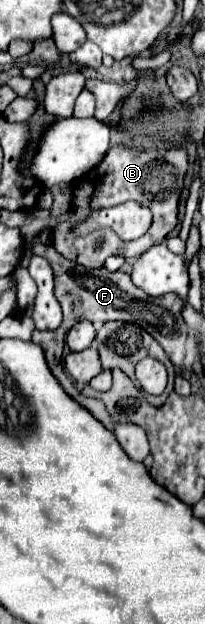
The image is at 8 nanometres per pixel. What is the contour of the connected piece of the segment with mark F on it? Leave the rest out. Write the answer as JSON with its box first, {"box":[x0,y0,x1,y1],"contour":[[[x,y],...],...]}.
{"box":[33,241,187,429],"contour":[[[37,241],[37,245],[33,247],[35,255],[45,257],[53,271],[55,271],[55,297],[61,303],[63,309],[63,323],[59,329],[55,331],[33,331],[33,341],[37,345],[43,347],[45,351],[45,359],[47,365],[51,369],[51,373],[57,377],[57,381],[61,383],[61,387],[77,401],[81,403],[85,409],[89,409],[93,413],[93,417],[97,417],[107,429],[111,429],[111,417],[105,409],[105,405],[97,399],[87,399],[83,397],[75,387],[71,377],[65,373],[63,365],[61,365],[61,351],[63,351],[63,337],[65,333],[81,319],[91,321],[91,323],[105,323],[105,321],[129,321],[135,323],[139,327],[143,327],[149,335],[153,335],[153,339],[157,339],[157,343],[165,349],[165,353],[169,355],[169,359],[173,361],[173,365],[183,371],[183,359],[185,359],[185,343],[187,343],[187,325],[181,319],[181,309],[185,307],[185,301],[181,301],[175,293],[165,293],[165,297],[149,297],[143,289],[137,289],[129,277],[129,273],[125,271],[107,271],[105,267],[101,269],[85,269],[69,259],[65,259],[63,255],[59,255],[55,251],[55,247],[43,245],[41,241]]]}

